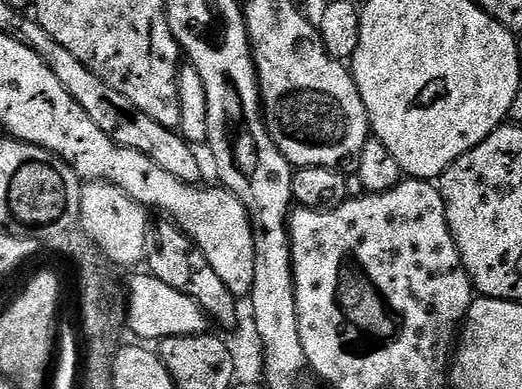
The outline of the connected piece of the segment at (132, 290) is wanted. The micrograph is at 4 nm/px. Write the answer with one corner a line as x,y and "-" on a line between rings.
142,272
129,282
129,298
127,294
127,326
128,329
149,344
160,343
162,338
175,336
191,336
204,334
210,329
211,322
205,310
191,300
191,296
183,296
171,284
163,284
163,280
154,274

